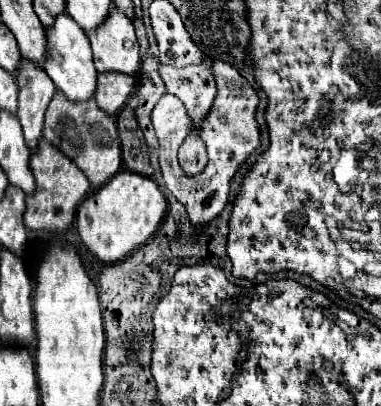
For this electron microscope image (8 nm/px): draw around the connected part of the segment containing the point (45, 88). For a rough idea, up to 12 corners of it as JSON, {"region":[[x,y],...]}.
{"region":[[20,62],[16,116],[36,152],[56,88],[44,70]]}

